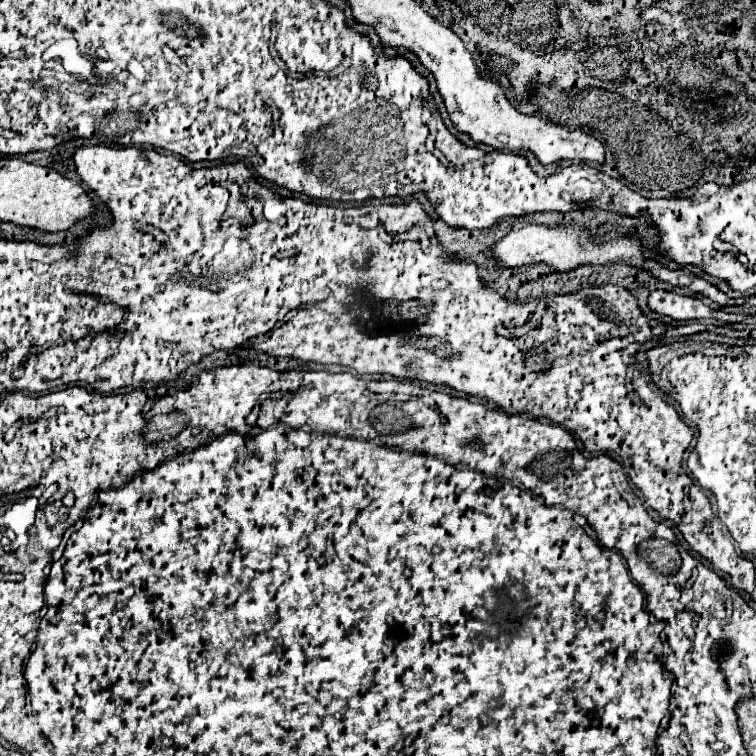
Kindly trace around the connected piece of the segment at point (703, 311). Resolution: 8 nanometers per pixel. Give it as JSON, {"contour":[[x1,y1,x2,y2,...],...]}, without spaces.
{"contour":[[654,291,648,297,648,307,654,313,672,317,674,321,688,321,688,319,702,319,702,317,714,317,724,323,736,323,734,315,728,315,724,311,712,311,708,309,700,299,676,295,672,291]]}

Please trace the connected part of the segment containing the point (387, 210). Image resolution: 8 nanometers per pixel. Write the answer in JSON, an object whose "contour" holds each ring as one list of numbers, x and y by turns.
{"contour":[[410,201,406,205,378,205,376,213,384,231,396,231,396,233,410,231,414,225,418,223,426,225,428,221,418,201]]}

